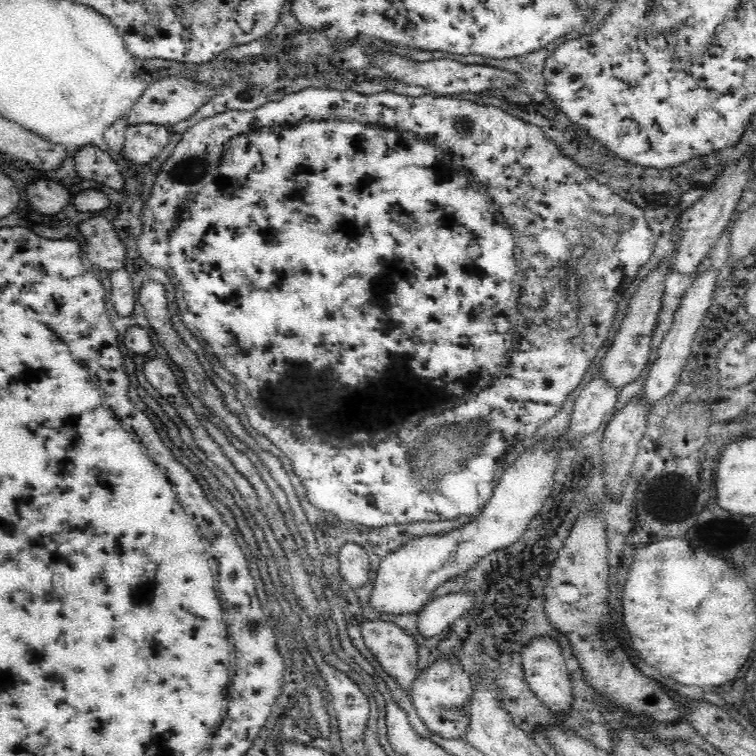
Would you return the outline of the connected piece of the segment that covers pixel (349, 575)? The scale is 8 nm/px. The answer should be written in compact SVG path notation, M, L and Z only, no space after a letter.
M353 542L344 543L339 546L337 555L339 573L354 590L370 582L371 560L362 546Z

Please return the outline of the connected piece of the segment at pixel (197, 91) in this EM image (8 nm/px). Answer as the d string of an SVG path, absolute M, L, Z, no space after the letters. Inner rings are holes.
M182 78L158 80L156 84L150 85L146 92L142 92L142 96L134 103L132 110L128 113L127 123L134 126L136 124L167 126L176 124L178 120L192 116L202 106L202 100L210 100L210 96L214 96L214 92L210 92L208 88L202 88L200 84L186 84L186 80L182 80Z

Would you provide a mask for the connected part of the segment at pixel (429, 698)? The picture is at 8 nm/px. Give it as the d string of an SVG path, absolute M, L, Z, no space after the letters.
M450 658L438 659L424 672L418 672L412 684L411 701L424 724L435 735L446 740L464 739L470 717L466 715L470 699L473 698L474 686L471 676L464 672L458 662Z

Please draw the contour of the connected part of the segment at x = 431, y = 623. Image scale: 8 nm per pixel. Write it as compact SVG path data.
M446 595L430 600L419 610L418 632L424 638L432 638L446 631L462 612L470 608L470 596Z

